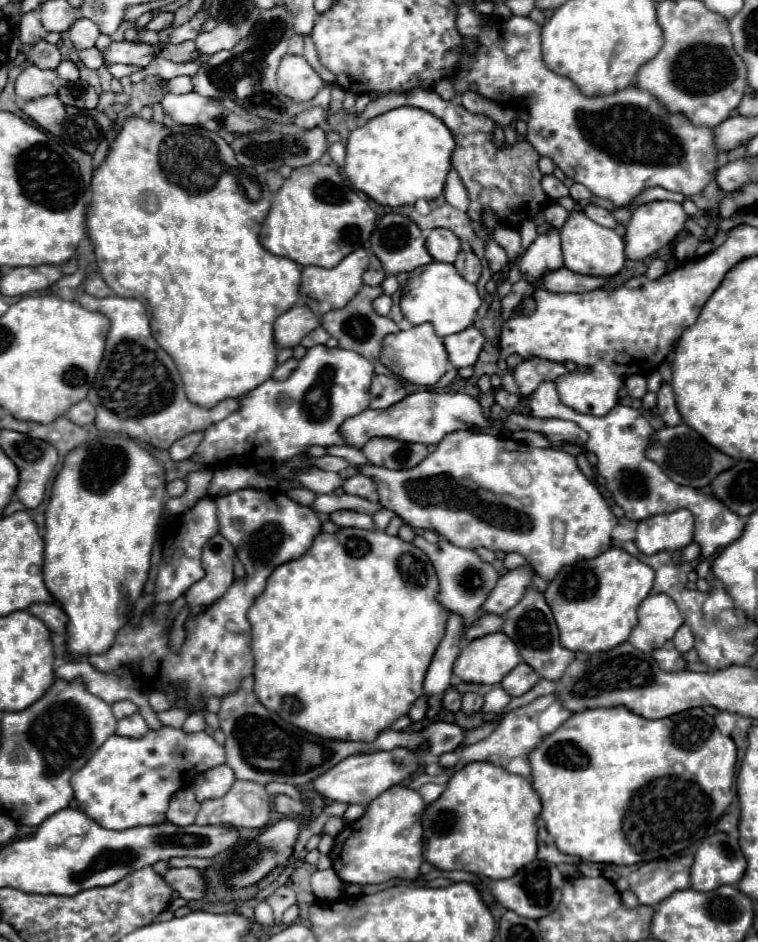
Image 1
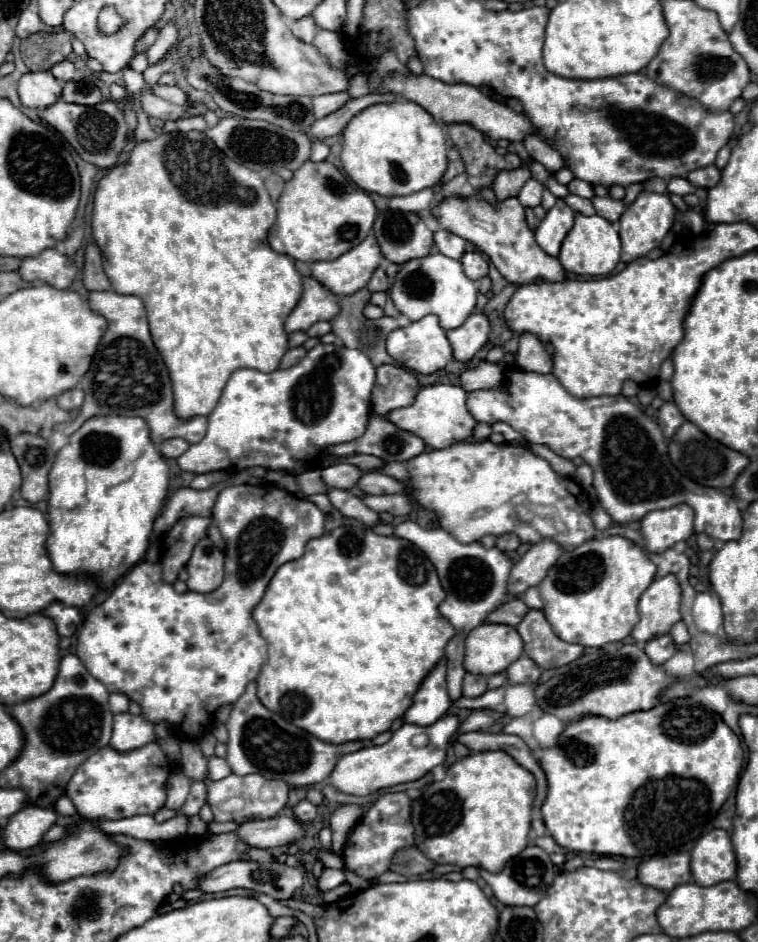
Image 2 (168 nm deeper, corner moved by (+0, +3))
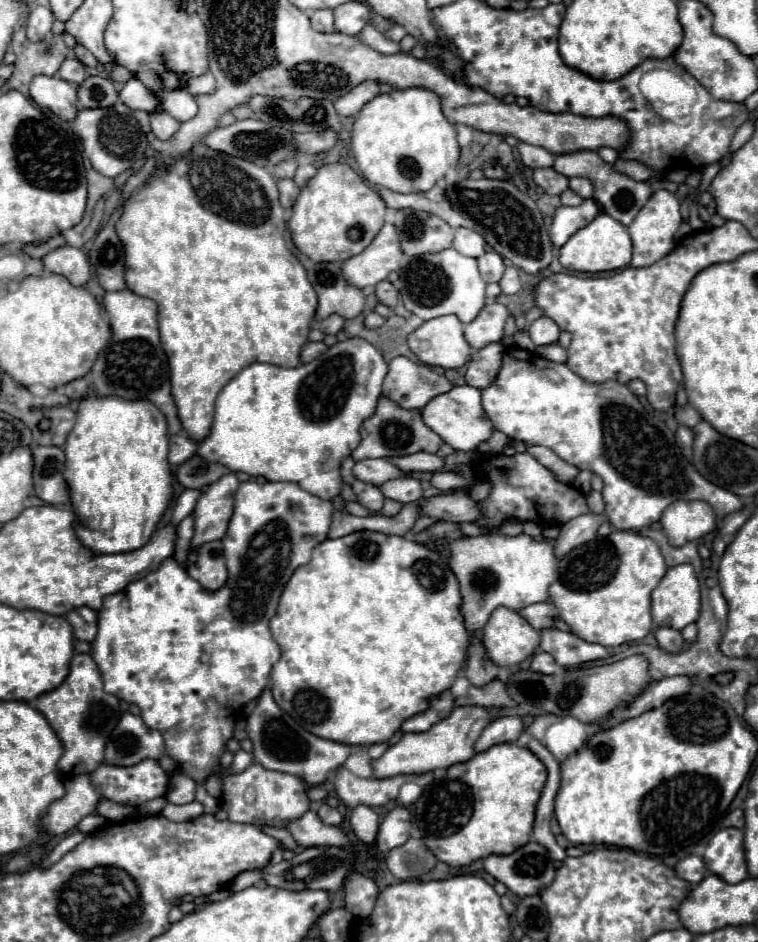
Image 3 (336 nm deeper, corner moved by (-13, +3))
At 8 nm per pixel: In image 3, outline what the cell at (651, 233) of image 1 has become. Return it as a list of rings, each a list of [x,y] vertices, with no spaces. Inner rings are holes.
[[[666,189],[654,191],[652,197],[648,199],[648,203],[640,209],[636,219],[628,227],[628,233],[632,237],[632,245],[634,245],[630,265],[632,267],[648,267],[648,265],[664,259],[676,247],[674,235],[676,235],[680,223],[682,223],[682,215],[680,215],[680,201],[676,199],[676,195]]]

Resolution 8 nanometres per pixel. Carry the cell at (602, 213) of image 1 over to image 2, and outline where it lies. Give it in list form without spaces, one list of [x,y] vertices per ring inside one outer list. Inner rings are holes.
[[[567,195],[565,201],[577,213],[583,213],[583,215],[593,215],[595,213],[595,207],[593,207],[591,199],[583,199],[583,197],[577,197],[577,195]]]

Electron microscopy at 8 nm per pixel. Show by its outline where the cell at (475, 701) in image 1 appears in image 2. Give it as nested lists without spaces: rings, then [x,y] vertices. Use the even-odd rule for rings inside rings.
[[[473,673],[465,675],[465,679],[463,679],[463,695],[465,697],[479,697],[485,691],[487,691],[487,683],[485,683],[483,675],[473,675]]]

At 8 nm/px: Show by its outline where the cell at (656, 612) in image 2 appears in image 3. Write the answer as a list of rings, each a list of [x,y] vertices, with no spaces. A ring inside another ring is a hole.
[[[690,563],[670,567],[652,591],[654,625],[684,629],[700,613],[700,585]]]

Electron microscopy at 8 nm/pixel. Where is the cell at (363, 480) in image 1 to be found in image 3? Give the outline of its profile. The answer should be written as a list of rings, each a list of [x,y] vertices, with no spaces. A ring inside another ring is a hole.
[[[402,477],[402,479],[390,479],[384,485],[380,485],[380,491],[398,503],[412,503],[422,499],[422,487],[418,495],[418,479],[414,477]]]

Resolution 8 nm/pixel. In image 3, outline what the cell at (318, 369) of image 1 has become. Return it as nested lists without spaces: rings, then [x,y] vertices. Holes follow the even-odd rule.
[[[346,339],[342,343],[332,345],[324,355],[320,355],[318,359],[306,363],[306,365],[298,365],[294,369],[284,369],[278,365],[268,365],[268,363],[252,363],[246,369],[242,369],[218,395],[216,399],[216,411],[214,411],[214,421],[212,421],[212,433],[198,445],[198,455],[208,459],[208,461],[216,461],[226,465],[230,471],[244,471],[248,475],[260,475],[266,477],[268,481],[294,481],[298,483],[302,489],[306,489],[308,493],[320,497],[320,499],[334,499],[336,495],[340,495],[342,489],[342,477],[340,477],[340,465],[346,457],[352,455],[352,451],[358,447],[360,441],[360,425],[364,419],[368,419],[378,403],[378,397],[382,395],[382,381],[384,375],[388,371],[386,361],[382,359],[380,351],[370,345],[364,339]]]

